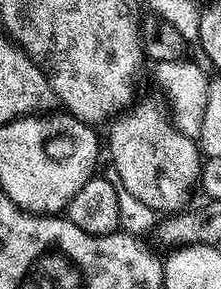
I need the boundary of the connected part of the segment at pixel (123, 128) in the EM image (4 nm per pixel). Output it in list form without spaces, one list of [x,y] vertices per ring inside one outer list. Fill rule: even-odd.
[[[133,106],[123,115],[114,119],[107,128],[106,151],[112,154],[110,163],[118,171],[122,185],[131,196],[148,205],[155,213],[179,213],[189,206],[192,190],[196,191],[200,181],[202,152],[197,140],[184,136],[173,126],[169,116],[156,107]]]

